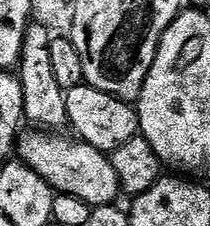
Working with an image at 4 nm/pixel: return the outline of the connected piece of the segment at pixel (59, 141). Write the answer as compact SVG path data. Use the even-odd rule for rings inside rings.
M47 130L27 131L31 132L24 131L17 140L18 159L37 174L41 174L41 178L45 178L45 182L49 182L56 193L81 198L81 202L92 208L113 204L120 199L117 172L113 170L108 153L97 150L78 138L63 136L67 134L52 134Z

